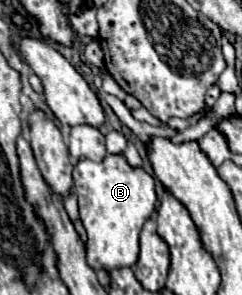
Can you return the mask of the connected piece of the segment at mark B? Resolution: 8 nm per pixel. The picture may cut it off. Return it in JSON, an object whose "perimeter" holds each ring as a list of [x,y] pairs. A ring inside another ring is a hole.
{"perimeter":[[[106,155],[104,161],[80,161],[74,167],[80,219],[88,233],[88,265],[98,271],[134,267],[138,261],[138,237],[146,219],[154,213],[154,179],[144,169],[134,169],[122,155]]]}

